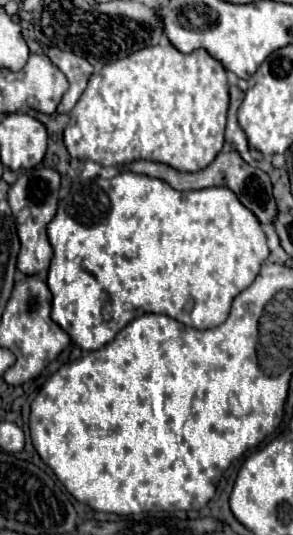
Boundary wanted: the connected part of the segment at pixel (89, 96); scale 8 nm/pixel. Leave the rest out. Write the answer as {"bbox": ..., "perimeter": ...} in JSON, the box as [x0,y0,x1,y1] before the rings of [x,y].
{"bbox":[64,45,228,171],"perimeter":[[[174,45],[144,47],[144,51],[104,65],[90,77],[86,91],[70,111],[64,143],[72,157],[90,159],[104,167],[120,167],[146,159],[166,163],[178,171],[200,171],[222,151],[226,111],[228,79],[220,61],[212,59],[204,49],[184,55]]]}

